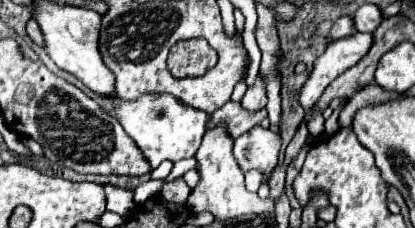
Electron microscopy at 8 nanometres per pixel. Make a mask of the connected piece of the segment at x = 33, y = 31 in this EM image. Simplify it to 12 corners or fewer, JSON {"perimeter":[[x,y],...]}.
{"perimeter":[[34,18],[28,20],[26,32],[36,44],[44,46],[40,26]]}

